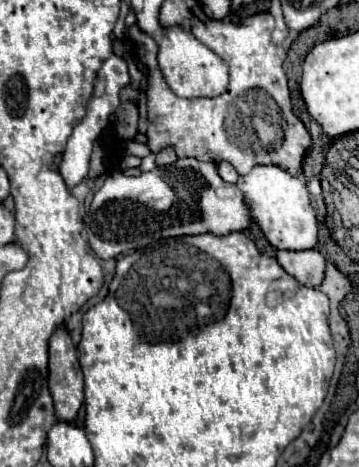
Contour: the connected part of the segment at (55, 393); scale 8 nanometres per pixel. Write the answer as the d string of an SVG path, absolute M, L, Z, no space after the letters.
M57 328L49 340L49 392L59 422L75 422L83 406L83 374L77 350L65 332Z

